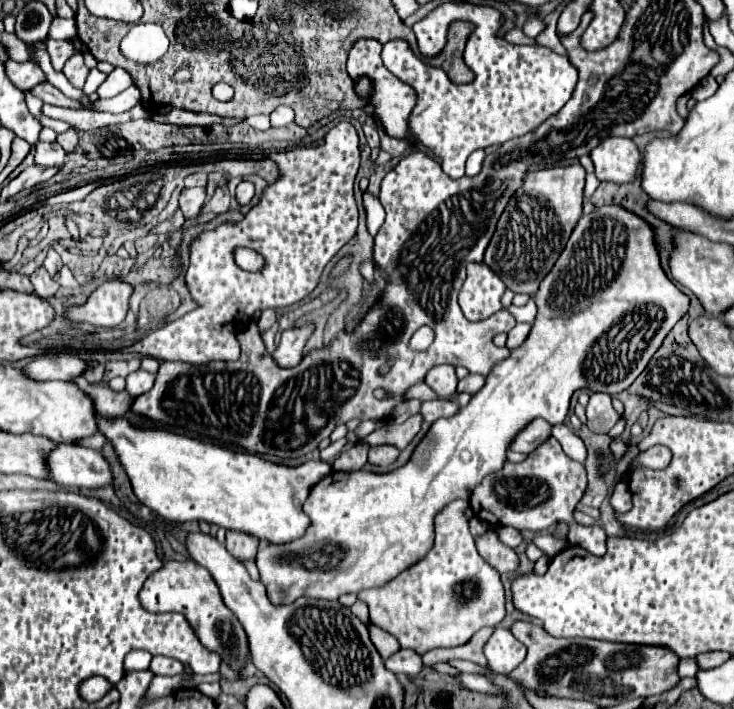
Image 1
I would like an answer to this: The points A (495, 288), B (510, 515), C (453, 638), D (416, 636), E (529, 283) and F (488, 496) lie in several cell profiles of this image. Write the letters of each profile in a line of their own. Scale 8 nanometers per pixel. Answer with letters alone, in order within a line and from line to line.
A
B F
C D
E

